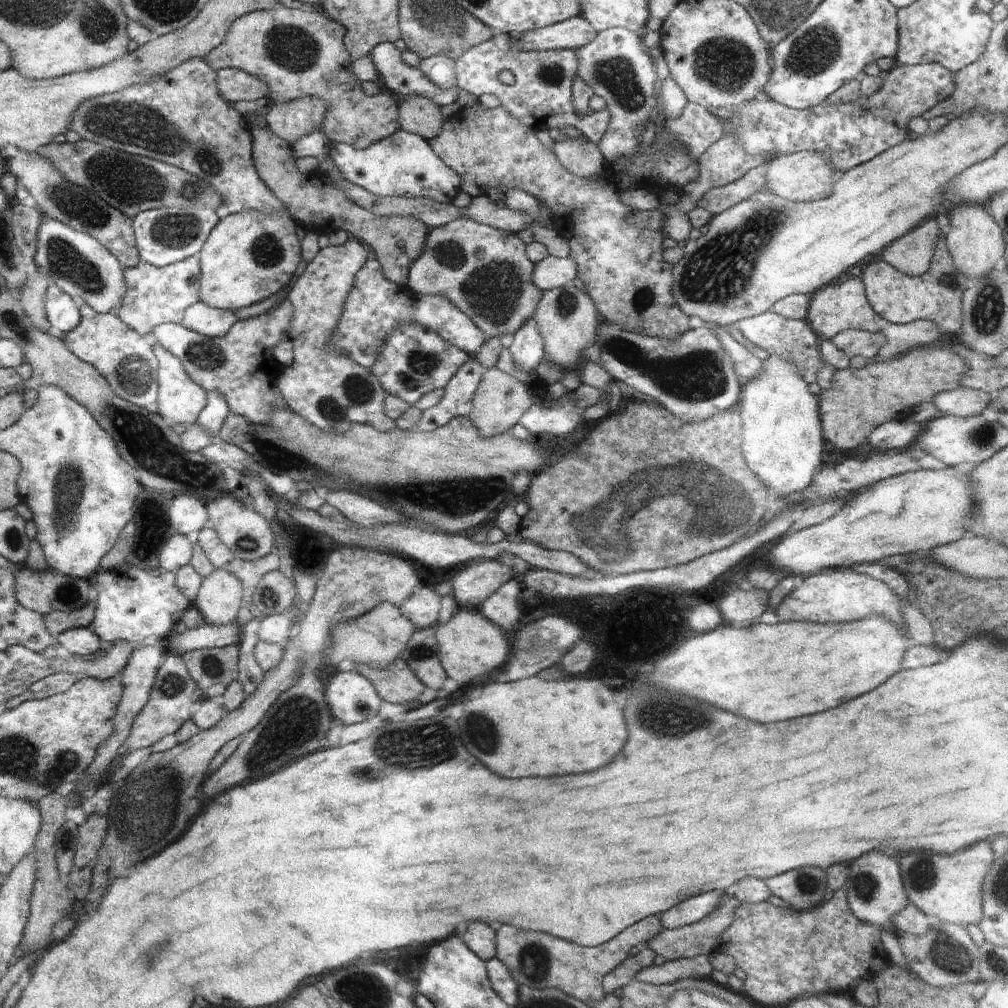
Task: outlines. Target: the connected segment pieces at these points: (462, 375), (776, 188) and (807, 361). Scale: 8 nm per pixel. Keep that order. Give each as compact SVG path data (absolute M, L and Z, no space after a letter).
M475 355L470 356L446 383L442 400L422 411L417 426L410 431L432 432L448 424L452 417L468 417L473 407L474 393L485 371Z
M818 151L782 153L770 158L767 163L766 188L770 188L770 192L774 192L776 196L782 196L788 200L818 200L834 192L836 180L842 176L842 172L844 170L834 168L829 156L820 154Z
M768 310L753 318L743 318L740 320L740 328L750 342L763 348L768 355L779 354L795 360L801 366L801 373L808 384L816 382L816 374L825 366L825 361L819 349L820 340L808 322L785 319L774 311Z

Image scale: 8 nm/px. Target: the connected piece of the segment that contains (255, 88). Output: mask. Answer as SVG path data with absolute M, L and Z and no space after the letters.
M225 68L216 70L217 84L226 102L246 102L246 100L258 100L271 94L269 86L257 76L248 74L246 71Z

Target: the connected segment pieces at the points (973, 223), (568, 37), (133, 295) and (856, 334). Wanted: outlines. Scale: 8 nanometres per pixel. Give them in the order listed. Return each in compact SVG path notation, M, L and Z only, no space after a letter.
M962 203L948 210L950 224L945 234L945 243L954 264L970 280L983 277L1005 256L1004 239L997 220L988 211L988 204Z
M578 15L547 27L516 36L523 49L539 51L572 49L576 51L594 40L597 30Z
M197 256L178 263L155 267L138 262L134 267L124 268L125 295L116 313L130 328L148 335L162 323L181 323L185 311L200 300L202 272Z
M844 329L835 334L830 341L849 359L853 356L864 356L870 362L887 340L882 333L873 333L862 329Z

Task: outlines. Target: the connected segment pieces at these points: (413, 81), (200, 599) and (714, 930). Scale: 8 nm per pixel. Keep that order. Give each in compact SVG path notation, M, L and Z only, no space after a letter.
M394 43L377 44L369 54L384 86L398 99L421 96L433 100L440 108L452 104L458 98L458 86L443 89L434 84L420 69L402 61L401 52Z
M214 569L204 577L193 605L210 625L236 622L242 606L242 580L226 569Z
M730 892L730 895L726 896L724 900L721 900L721 903L710 914L704 916L701 921L680 927L679 929L663 928L646 944L656 955L661 954L668 961L687 959L696 955L708 956L715 950L715 945L719 942L719 936L731 925L733 914L736 912L740 903L735 896L732 896L732 892Z

